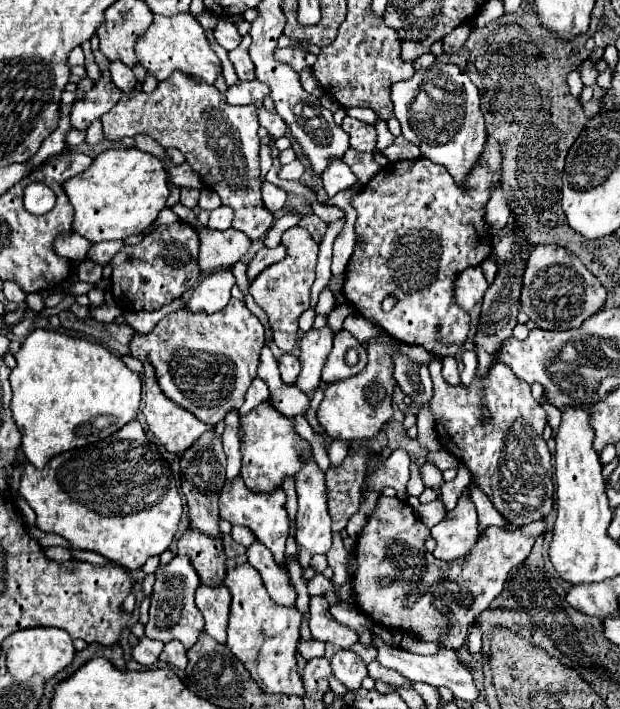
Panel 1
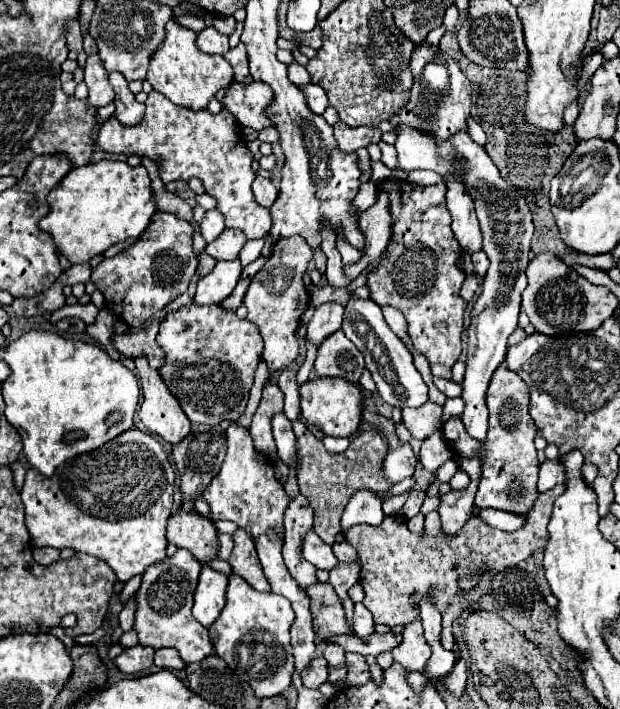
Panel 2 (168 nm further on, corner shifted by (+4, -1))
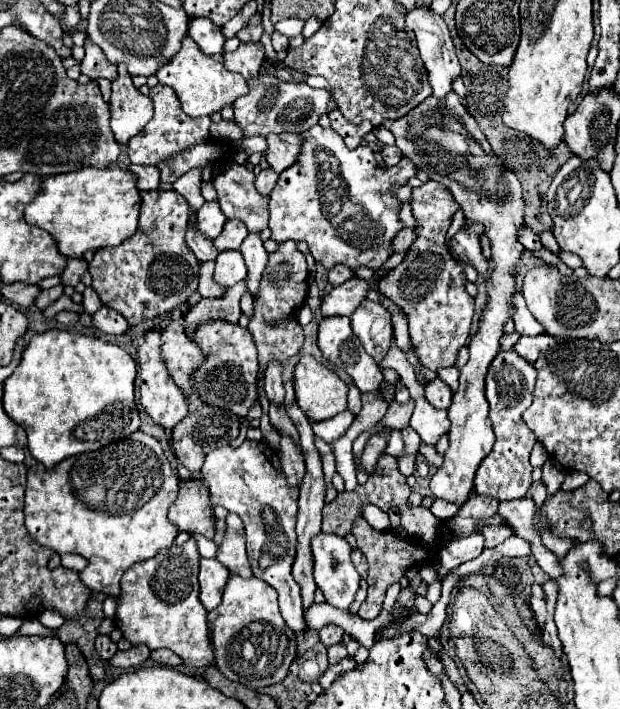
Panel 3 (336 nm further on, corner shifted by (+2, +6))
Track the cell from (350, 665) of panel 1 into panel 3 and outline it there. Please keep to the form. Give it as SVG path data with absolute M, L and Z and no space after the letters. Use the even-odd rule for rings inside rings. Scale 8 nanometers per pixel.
M325 626L323 630L319 630L319 638L325 646L335 646L335 644L341 644L343 630L339 626Z

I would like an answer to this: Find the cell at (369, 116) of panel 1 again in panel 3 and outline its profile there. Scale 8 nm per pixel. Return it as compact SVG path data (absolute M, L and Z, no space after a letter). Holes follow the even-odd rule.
M449 92L449 96L441 100L429 96L407 116L401 116L399 120L385 120L381 126L395 136L395 146L403 156L411 158L417 168L423 168L431 180L437 180L451 190L467 220L483 222L485 234L491 240L491 262L495 266L487 278L487 302L479 320L479 328L469 342L469 362L461 368L459 388L453 394L451 406L447 408L451 430L445 462L437 474L433 474L429 484L435 498L443 498L461 508L473 494L473 480L481 460L495 444L495 434L489 422L489 402L485 398L485 376L489 364L501 352L499 340L503 336L503 326L507 320L511 320L511 300L517 292L515 270L525 252L517 236L519 228L525 224L525 200L521 196L519 178L509 172L495 156L485 134L479 130L475 118L459 102L455 92Z

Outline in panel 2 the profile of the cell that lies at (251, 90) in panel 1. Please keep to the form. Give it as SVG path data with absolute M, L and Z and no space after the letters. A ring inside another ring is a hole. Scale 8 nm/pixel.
M231 83L225 97L223 107L233 113L233 117L243 127L251 127L255 131L263 131L265 127L273 127L273 121L267 117L267 107L273 103L273 89L265 83Z

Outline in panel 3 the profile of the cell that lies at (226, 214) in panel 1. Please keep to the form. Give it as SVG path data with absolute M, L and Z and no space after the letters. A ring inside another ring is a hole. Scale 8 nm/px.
M205 202L199 210L197 210L197 224L199 224L199 230L209 236L209 238L217 238L223 230L223 224L225 224L225 216L219 208L217 202Z

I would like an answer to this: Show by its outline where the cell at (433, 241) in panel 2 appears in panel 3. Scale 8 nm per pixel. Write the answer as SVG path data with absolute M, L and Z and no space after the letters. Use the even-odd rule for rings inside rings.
M429 180L419 188L413 188L411 210L415 216L417 238L405 252L405 260L379 280L379 292L405 310L411 342L423 366L437 372L439 368L457 362L457 354L467 342L475 312L473 298L465 292L465 272L445 246L447 228L459 206L445 186Z

